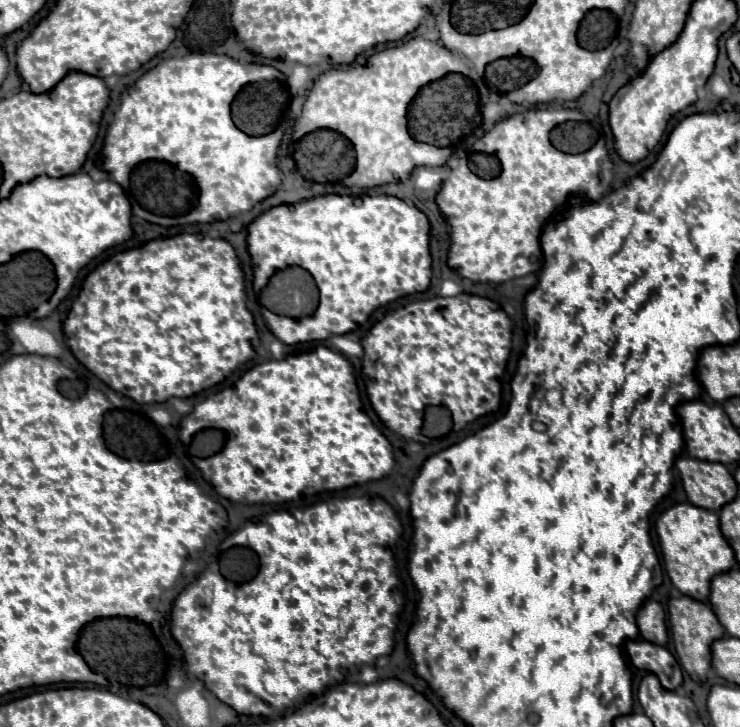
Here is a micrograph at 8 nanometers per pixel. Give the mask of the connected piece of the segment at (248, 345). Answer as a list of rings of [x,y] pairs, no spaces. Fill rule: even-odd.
[[[176,234],[170,238],[158,238],[152,240],[140,248],[132,248],[120,254],[114,254],[108,262],[98,266],[92,274],[86,276],[82,290],[72,304],[72,310],[68,318],[64,320],[64,334],[68,340],[70,350],[74,356],[90,370],[94,372],[102,382],[106,382],[116,392],[136,400],[138,404],[162,404],[170,398],[188,398],[204,388],[212,388],[222,382],[222,376],[228,376],[230,370],[236,370],[242,362],[252,360],[256,356],[256,348],[260,346],[260,336],[256,332],[254,316],[246,308],[246,288],[244,288],[244,272],[240,268],[240,260],[236,256],[236,250],[228,240],[222,238],[210,238],[202,234]]]

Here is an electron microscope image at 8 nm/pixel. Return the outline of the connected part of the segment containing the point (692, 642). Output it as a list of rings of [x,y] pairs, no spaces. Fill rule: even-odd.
[[[682,596],[680,600],[670,600],[668,604],[670,612],[670,624],[672,624],[672,638],[676,646],[676,654],[680,658],[680,664],[690,674],[690,678],[698,684],[704,684],[708,670],[712,668],[712,642],[724,638],[724,628],[718,622],[716,614],[710,606],[696,602],[688,596]]]

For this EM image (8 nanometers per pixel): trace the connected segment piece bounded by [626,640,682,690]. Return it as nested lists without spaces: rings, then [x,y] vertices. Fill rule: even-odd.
[[[630,640],[626,644],[626,656],[638,670],[656,674],[664,688],[676,690],[682,684],[682,668],[666,648],[648,644],[646,640]]]

